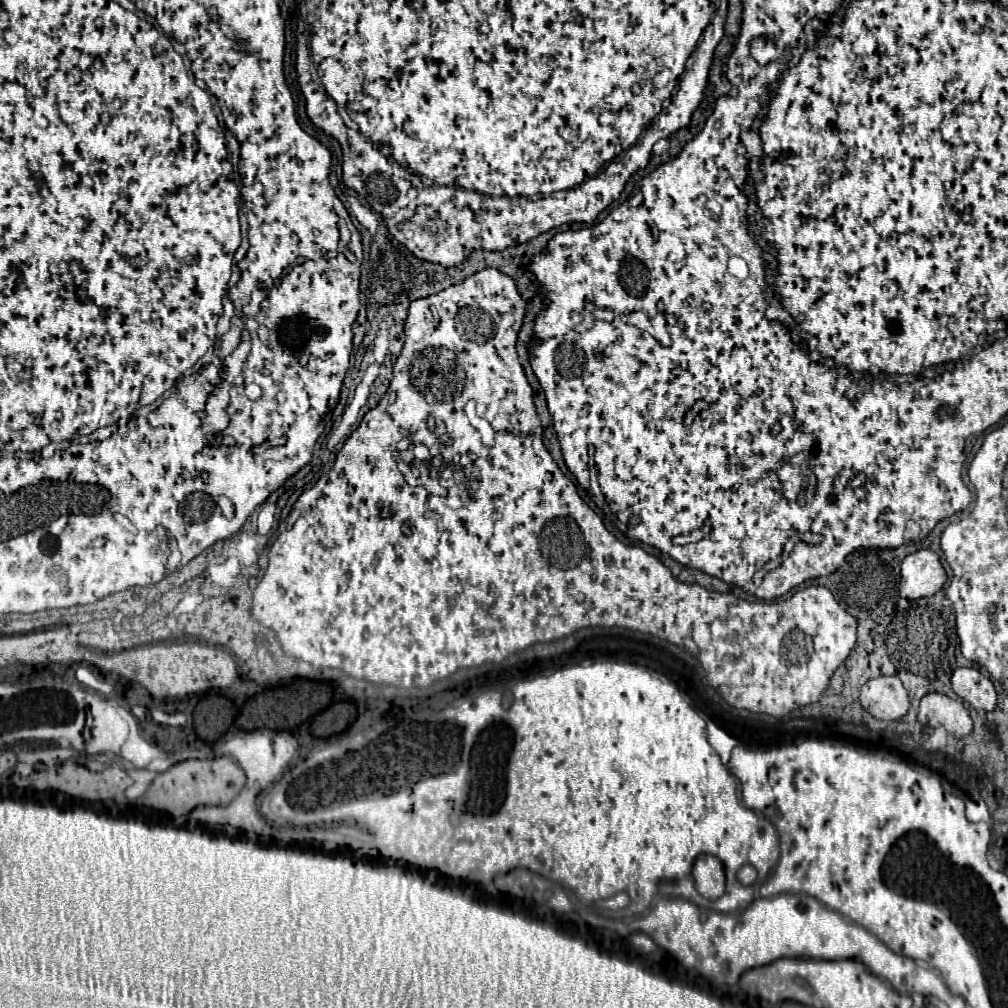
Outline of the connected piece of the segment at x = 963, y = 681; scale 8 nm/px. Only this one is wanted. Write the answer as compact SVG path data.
M957 668L951 676L953 692L975 710L993 710L997 694L989 676L977 668Z

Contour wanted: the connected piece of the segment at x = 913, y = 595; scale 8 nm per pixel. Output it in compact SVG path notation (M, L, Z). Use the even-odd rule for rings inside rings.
M927 548L909 554L901 564L899 594L907 600L933 596L947 582L945 568L939 556Z

